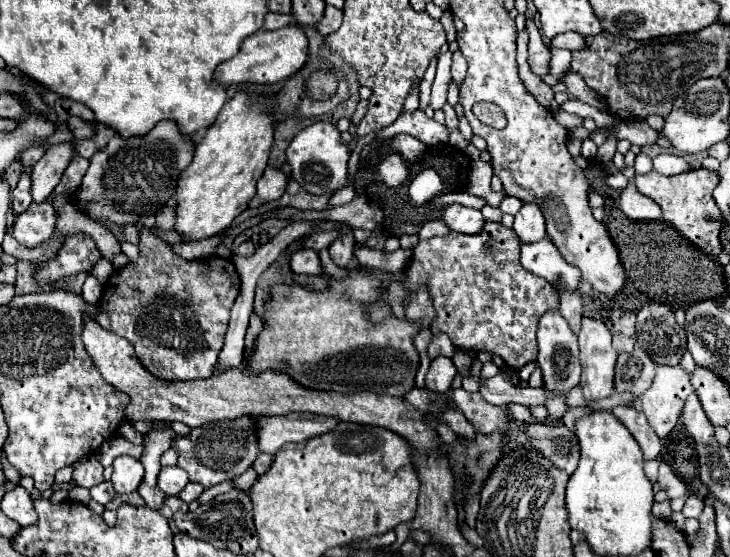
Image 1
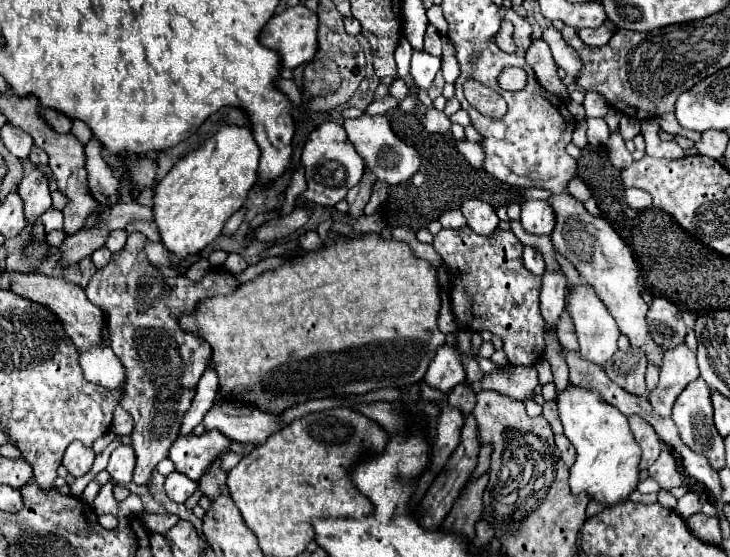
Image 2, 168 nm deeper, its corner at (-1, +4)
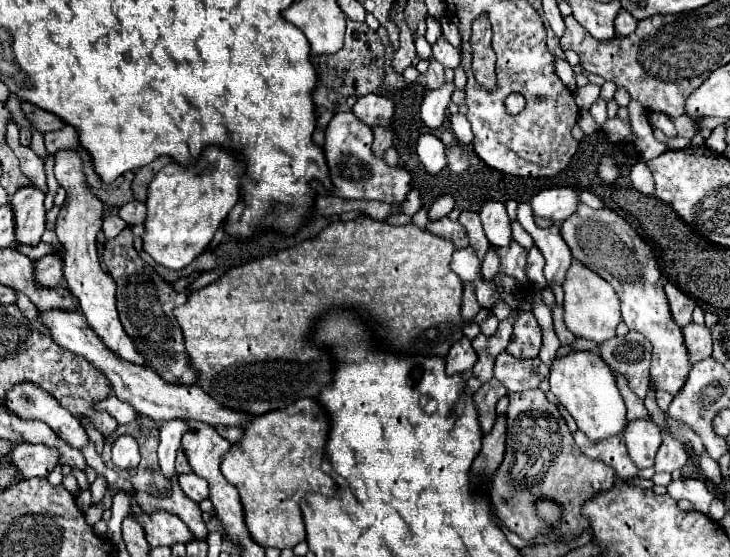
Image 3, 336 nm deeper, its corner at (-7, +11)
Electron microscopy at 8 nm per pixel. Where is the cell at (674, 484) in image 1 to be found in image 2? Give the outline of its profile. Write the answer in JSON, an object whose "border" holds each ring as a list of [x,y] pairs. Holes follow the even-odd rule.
{"border":[[[663,450],[661,456],[655,460],[655,464],[649,468],[649,476],[665,490],[681,486],[683,477],[678,470],[675,458],[669,454],[669,450]]]}

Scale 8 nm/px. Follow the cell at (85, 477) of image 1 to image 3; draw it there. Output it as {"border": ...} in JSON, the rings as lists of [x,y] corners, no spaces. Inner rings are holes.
{"border":[[[17,383],[11,393],[5,395],[5,407],[19,419],[37,419],[47,423],[75,449],[81,449],[89,439],[79,421],[65,407],[61,407],[51,393],[35,383]]]}

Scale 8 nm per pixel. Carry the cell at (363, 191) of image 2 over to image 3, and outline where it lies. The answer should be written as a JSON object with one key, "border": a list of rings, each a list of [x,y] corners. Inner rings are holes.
{"border":[[[375,127],[375,129],[373,129],[373,133],[375,133],[373,153],[375,153],[377,157],[383,157],[385,149],[389,149],[389,147],[393,145],[395,135],[393,135],[393,131],[391,131],[391,129],[387,129],[387,127]]]}

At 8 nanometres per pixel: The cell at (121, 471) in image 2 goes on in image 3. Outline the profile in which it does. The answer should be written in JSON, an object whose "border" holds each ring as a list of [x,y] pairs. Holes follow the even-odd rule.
{"border":[[[119,435],[113,443],[113,463],[119,469],[133,469],[139,465],[139,447],[131,435]]]}

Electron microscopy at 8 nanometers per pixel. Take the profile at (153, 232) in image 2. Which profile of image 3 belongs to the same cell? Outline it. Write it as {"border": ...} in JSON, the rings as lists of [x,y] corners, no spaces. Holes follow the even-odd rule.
{"border":[[[129,201],[129,203],[125,203],[123,207],[119,207],[119,213],[117,213],[117,215],[119,215],[125,223],[129,223],[129,225],[139,225],[139,223],[145,221],[145,213],[147,213],[145,203]]]}

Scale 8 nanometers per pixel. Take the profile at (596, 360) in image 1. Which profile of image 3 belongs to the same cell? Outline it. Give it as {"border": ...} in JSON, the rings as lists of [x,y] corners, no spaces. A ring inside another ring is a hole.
{"border":[[[573,259],[571,267],[567,269],[565,281],[563,281],[563,291],[565,291],[565,325],[573,335],[593,339],[597,343],[603,343],[611,337],[615,337],[615,327],[621,321],[621,311],[619,311],[619,299],[613,291],[613,287],[599,277],[595,271]]]}

